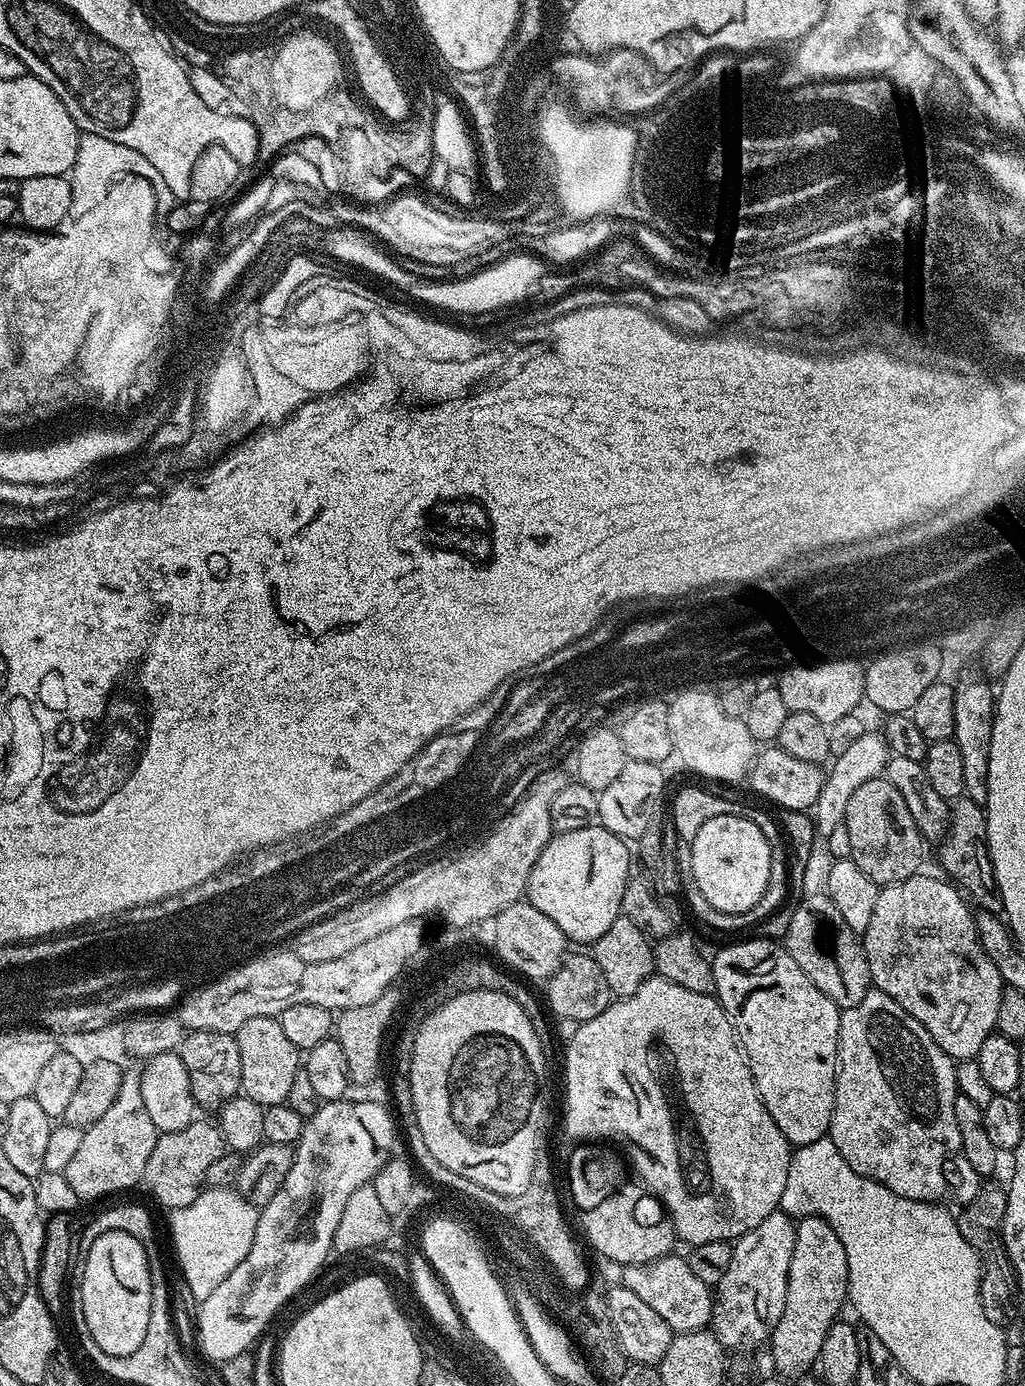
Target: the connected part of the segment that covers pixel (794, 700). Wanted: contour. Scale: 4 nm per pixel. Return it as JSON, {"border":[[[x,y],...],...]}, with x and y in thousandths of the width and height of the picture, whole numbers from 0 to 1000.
{"border":[[[804,476],[801,479],[790,479],[784,478],[761,485],[765,486],[761,488],[759,496],[769,513],[794,515],[794,518],[807,523],[822,516],[834,514],[835,510],[843,505],[844,480],[835,476]]]}

